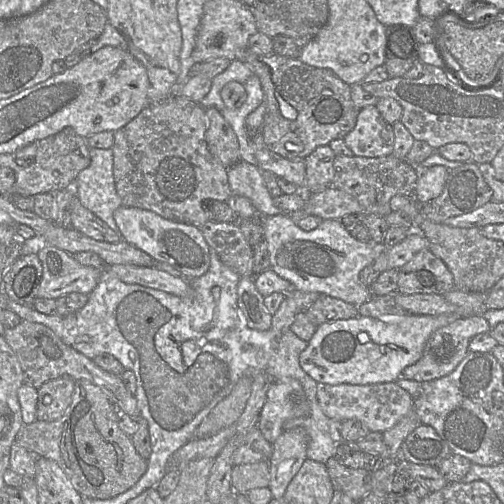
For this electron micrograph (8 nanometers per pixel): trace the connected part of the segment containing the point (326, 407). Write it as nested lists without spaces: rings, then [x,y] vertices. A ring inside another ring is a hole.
[[[396,382],[367,385],[317,384],[318,404],[328,418],[338,422],[356,419],[369,432],[384,433],[392,428],[412,409],[413,399],[414,397],[402,389]]]

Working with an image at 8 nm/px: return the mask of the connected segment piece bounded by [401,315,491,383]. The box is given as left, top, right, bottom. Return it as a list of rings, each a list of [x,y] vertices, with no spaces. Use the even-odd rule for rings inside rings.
[[[482,315],[461,317],[449,325],[439,328],[429,337],[421,358],[416,363],[403,369],[401,378],[423,383],[449,374],[468,354],[470,340],[477,334],[490,332],[490,330],[489,323]]]

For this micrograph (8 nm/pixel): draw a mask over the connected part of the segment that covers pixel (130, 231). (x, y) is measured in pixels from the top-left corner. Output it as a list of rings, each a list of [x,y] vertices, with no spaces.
[[[123,205],[114,211],[113,218],[122,239],[144,251],[156,261],[169,264],[189,278],[198,278],[208,271],[210,247],[200,228],[163,218],[149,210]]]

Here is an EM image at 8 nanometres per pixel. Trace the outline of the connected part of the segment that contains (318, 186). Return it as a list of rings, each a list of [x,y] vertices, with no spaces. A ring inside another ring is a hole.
[[[329,145],[317,147],[305,158],[306,176],[303,185],[305,194],[315,194],[332,186],[336,154]]]

